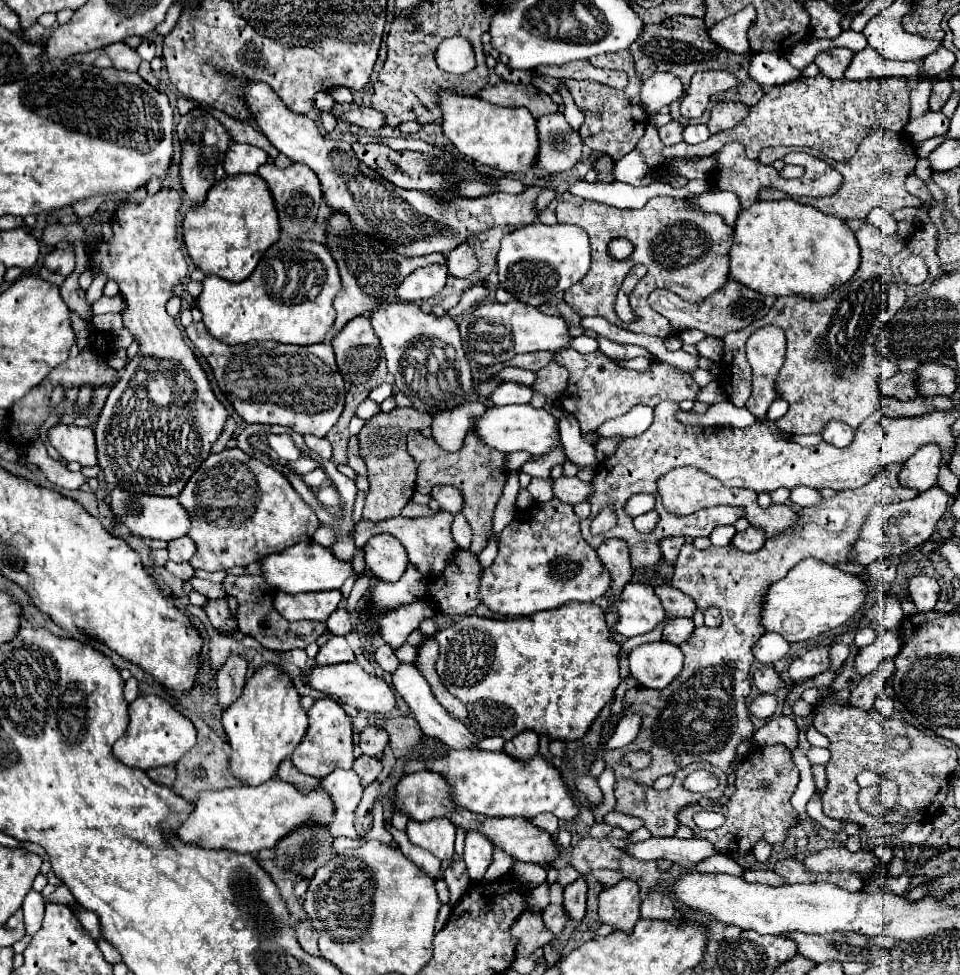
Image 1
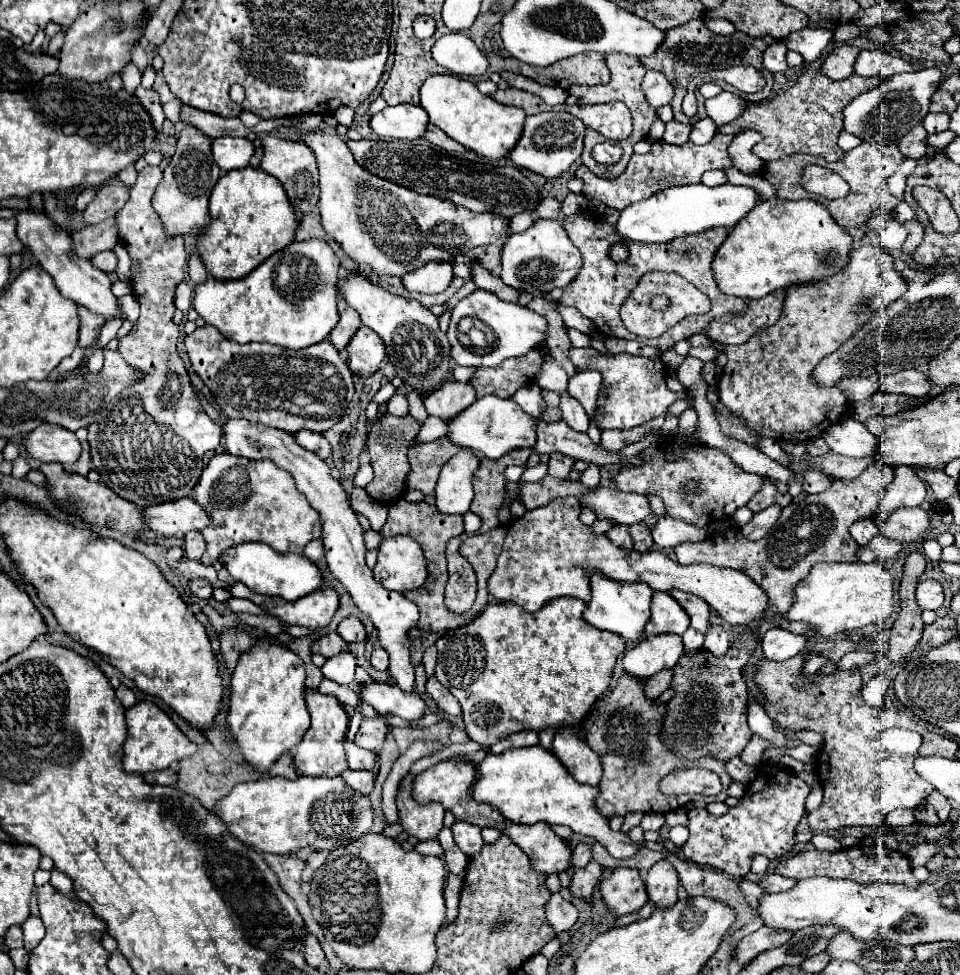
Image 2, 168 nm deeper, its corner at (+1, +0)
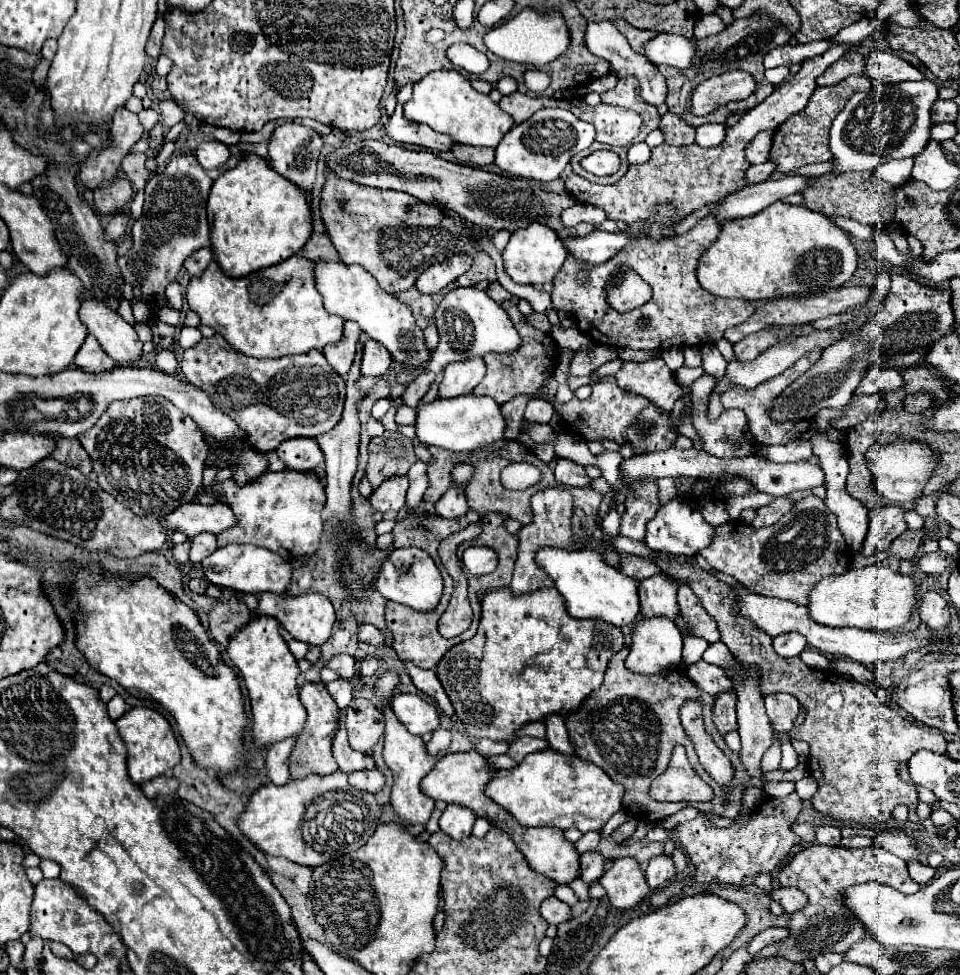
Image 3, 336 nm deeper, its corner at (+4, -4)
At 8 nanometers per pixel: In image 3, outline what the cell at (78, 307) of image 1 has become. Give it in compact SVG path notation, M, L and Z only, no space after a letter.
M89 334L75 356L75 366L87 374L99 374L115 368L115 362L105 354L99 342Z

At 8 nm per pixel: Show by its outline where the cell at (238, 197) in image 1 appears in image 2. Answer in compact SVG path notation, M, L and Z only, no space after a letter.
M246 166L242 170L230 170L224 174L212 194L210 194L210 222L204 228L202 234L196 236L196 252L200 254L206 270L218 278L218 280L238 280L242 276L248 276L258 264L262 264L270 254L282 250L294 240L296 230L296 216L294 210L284 194L284 188L276 178L266 174L260 168Z

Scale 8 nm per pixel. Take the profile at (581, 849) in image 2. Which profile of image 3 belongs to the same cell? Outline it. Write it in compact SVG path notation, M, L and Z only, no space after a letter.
M587 832L587 834L575 844L575 848L577 848L579 854L589 852L589 850L595 850L595 848L597 848L599 840L601 840L601 834L599 834L599 832Z

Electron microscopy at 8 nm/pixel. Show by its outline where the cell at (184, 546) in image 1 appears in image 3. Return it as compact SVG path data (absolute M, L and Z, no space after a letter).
M199 534L193 538L191 544L191 562L203 562L209 554L217 550L217 538L215 534Z

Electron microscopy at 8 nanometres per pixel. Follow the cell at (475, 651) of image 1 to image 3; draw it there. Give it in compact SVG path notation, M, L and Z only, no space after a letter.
M509 586L489 590L481 602L483 614L477 634L453 646L437 666L439 680L455 708L457 718L465 724L465 732L471 738L507 740L515 738L515 732L535 720L545 720L549 714L567 714L577 710L593 690L603 684L603 674L609 660L623 648L623 632L607 622L587 618L585 622L571 618L565 610L563 598L553 588L541 588L515 596Z

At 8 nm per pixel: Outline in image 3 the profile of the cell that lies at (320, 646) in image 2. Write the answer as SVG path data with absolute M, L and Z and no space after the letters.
M339 654L339 656L335 656L333 660L327 662L327 668L335 670L335 672L337 672L341 678L345 678L345 680L351 680L351 678L355 676L355 660L353 660L353 656L349 656L349 654Z

